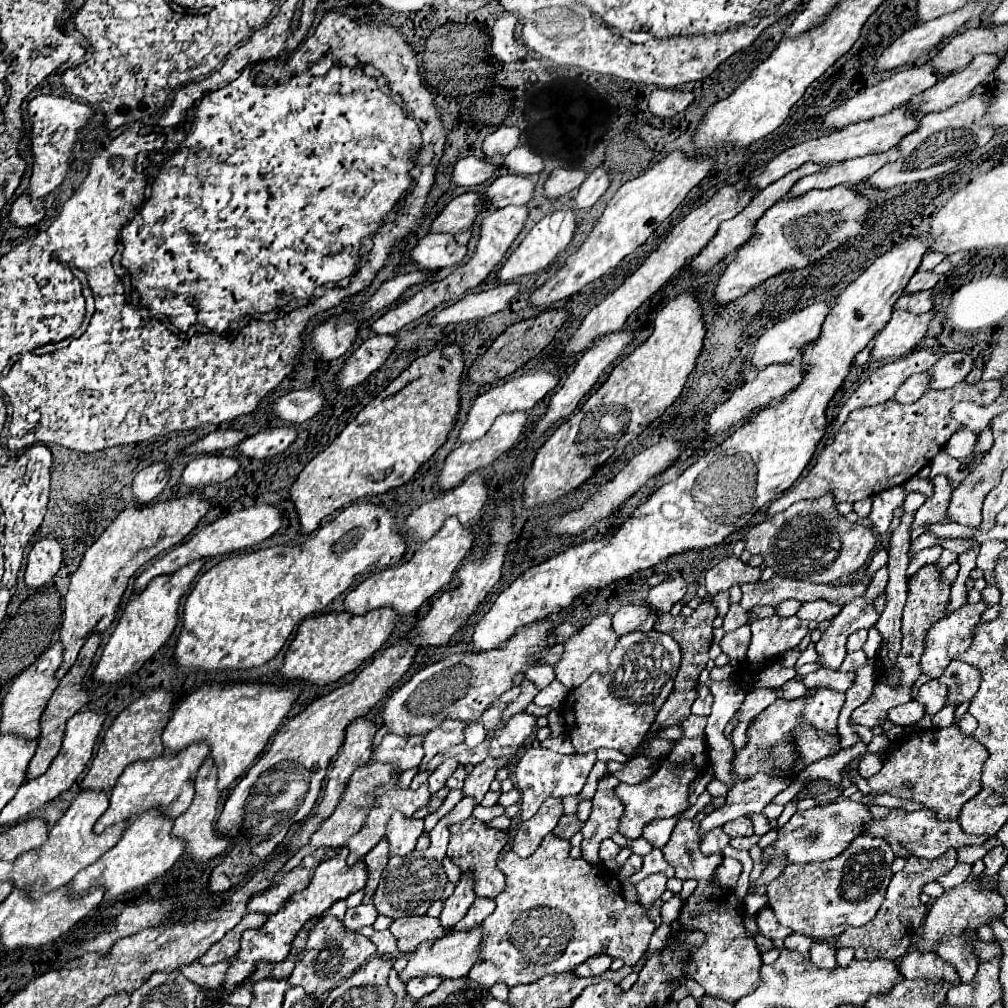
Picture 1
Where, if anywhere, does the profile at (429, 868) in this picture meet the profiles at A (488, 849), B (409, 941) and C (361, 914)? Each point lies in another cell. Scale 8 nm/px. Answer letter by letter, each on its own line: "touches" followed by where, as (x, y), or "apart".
A: touches (449, 830)
B: touches (410, 915)
C: touches (375, 907)

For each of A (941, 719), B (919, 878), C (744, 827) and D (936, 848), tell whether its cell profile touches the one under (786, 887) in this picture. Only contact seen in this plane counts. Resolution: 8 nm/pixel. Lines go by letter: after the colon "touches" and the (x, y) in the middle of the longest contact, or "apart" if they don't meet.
A: apart
B: touches (873, 916)
C: apart
D: touches (877, 837)

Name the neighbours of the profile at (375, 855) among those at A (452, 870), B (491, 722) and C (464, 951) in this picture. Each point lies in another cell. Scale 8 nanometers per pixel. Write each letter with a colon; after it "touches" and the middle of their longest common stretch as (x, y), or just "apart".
A: apart
B: apart
C: apart

